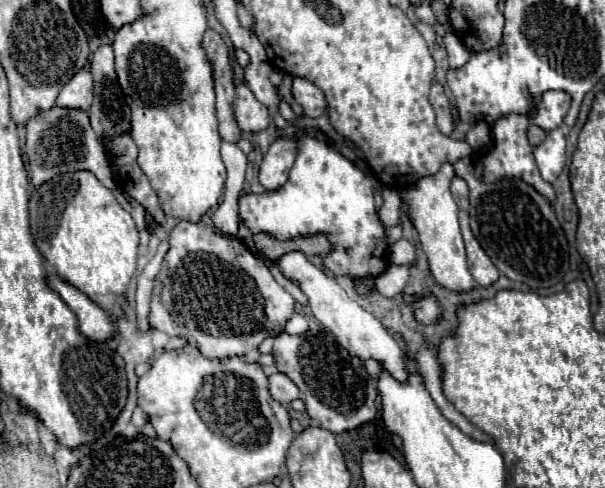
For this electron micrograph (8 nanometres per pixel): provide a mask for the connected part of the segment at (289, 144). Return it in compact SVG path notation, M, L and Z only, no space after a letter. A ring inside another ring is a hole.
M297 137L275 139L269 151L265 153L261 169L259 169L261 185L271 191L279 189L287 181L289 171L295 163L295 157L297 157Z

